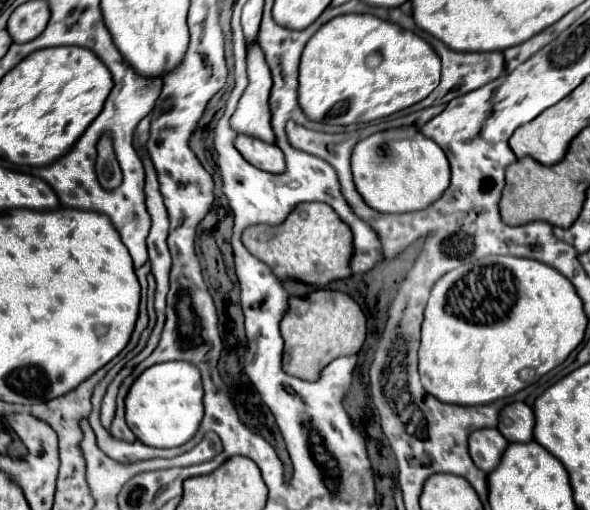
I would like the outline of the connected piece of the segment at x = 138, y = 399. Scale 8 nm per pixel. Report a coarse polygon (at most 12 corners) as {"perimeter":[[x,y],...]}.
{"perimeter":[[162,362],[126,396],[148,446],[188,442],[204,416],[200,370]]}

